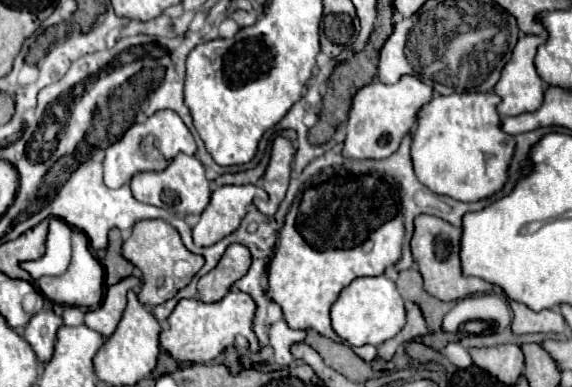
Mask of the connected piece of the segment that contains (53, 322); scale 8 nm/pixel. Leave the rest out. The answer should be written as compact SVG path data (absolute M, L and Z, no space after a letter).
M39 311L31 317L31 321L25 327L23 337L33 347L37 359L41 363L47 363L55 351L57 331L63 325L63 319L57 311Z

